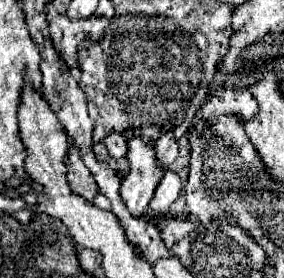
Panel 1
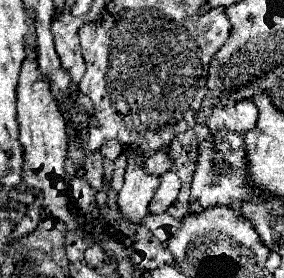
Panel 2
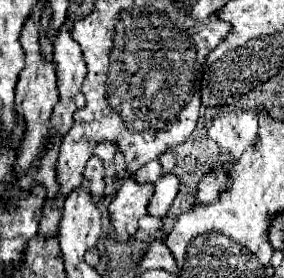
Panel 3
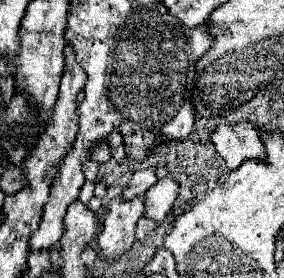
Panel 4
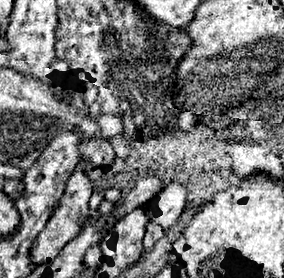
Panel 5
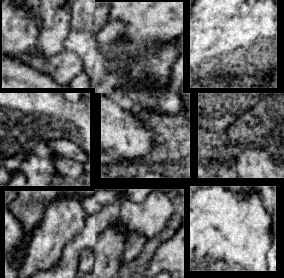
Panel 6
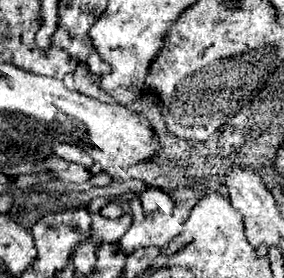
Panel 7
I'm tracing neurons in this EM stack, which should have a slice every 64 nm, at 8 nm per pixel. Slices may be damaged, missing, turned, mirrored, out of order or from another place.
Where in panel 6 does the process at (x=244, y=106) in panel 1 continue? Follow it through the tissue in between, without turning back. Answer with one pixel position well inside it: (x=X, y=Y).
(x=259, y=171)

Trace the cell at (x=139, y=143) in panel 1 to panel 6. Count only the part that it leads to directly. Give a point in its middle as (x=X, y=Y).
(x=104, y=255)

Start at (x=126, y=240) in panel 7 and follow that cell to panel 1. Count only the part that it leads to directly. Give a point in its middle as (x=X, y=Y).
(x=165, y=195)

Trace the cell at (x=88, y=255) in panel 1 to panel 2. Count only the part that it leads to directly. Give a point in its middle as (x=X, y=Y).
(x=94, y=256)

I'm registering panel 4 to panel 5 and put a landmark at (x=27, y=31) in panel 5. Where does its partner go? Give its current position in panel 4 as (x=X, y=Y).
(x=36, y=32)

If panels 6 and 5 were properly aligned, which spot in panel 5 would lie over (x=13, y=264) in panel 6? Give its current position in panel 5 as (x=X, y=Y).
(x=18, y=260)

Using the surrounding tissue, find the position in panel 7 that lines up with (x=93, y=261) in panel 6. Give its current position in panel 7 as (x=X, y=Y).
(x=97, y=262)

